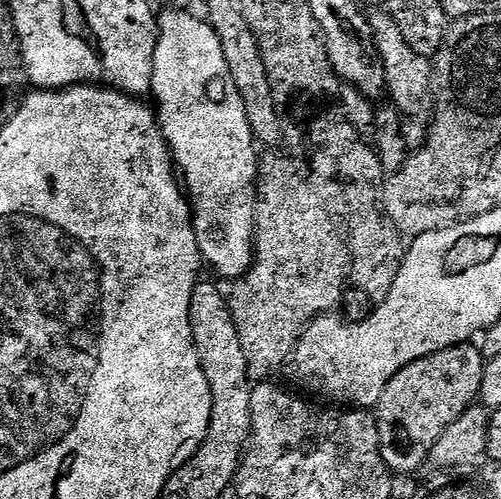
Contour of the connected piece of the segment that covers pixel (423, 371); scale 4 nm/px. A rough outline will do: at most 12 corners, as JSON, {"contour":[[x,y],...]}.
{"contour":[[474,344],[408,364],[382,390],[391,475],[427,465],[482,392]]}

